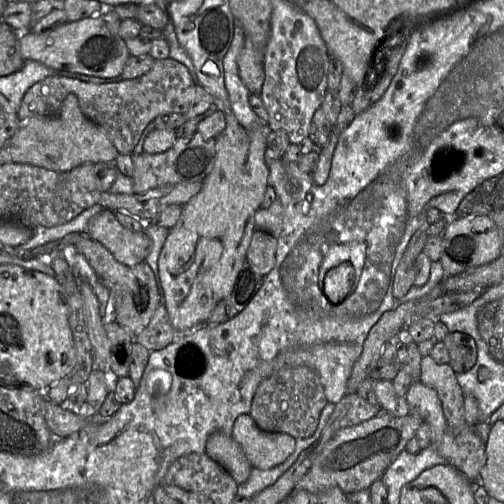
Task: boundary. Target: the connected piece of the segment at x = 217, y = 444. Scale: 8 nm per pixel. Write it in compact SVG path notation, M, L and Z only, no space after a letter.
M220 431L211 433L206 441L205 453L224 467L237 485L249 478L252 466L241 446L231 436Z

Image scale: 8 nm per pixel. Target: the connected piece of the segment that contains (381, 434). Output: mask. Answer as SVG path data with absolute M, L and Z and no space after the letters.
M381 412L356 426L339 430L317 455L309 471L297 482L294 490L319 493L332 487L339 487L348 496L361 490L368 490L373 482L381 479L384 472L405 449L408 441L415 437L422 423L423 420L413 414L397 417L388 412Z

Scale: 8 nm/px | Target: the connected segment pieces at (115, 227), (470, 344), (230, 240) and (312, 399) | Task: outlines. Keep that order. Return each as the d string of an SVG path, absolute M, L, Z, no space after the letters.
M103 208L93 216L87 227L87 235L104 245L114 258L126 265L145 262L151 250L151 240L146 231L131 231L123 227L115 212Z
M452 332L442 342L450 355L449 365L456 374L467 372L475 365L477 347L471 336L462 332Z
M226 126L215 138L216 156L213 167L202 181L202 189L182 206L179 220L169 231L158 259L158 272L164 291L164 307L172 326L185 333L206 324L214 307L229 296L237 275L246 260L255 223L254 215L260 208L265 190L269 186L266 162L268 128L246 129Z
M307 367L283 368L265 378L254 394L250 415L266 432L286 433L294 438L311 437L328 400L318 373Z

